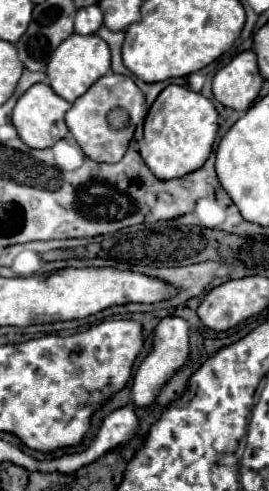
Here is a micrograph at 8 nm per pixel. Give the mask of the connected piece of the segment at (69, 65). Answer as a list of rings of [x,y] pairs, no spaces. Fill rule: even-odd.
[[[71,34],[53,52],[53,56],[47,64],[47,78],[49,78],[49,86],[55,90],[55,94],[65,98],[67,102],[75,102],[81,94],[85,94],[89,90],[89,86],[93,82],[97,82],[101,76],[105,76],[109,72],[109,68],[111,68],[111,52],[109,52],[109,46],[105,40],[101,40],[97,34],[89,34],[89,36]]]

